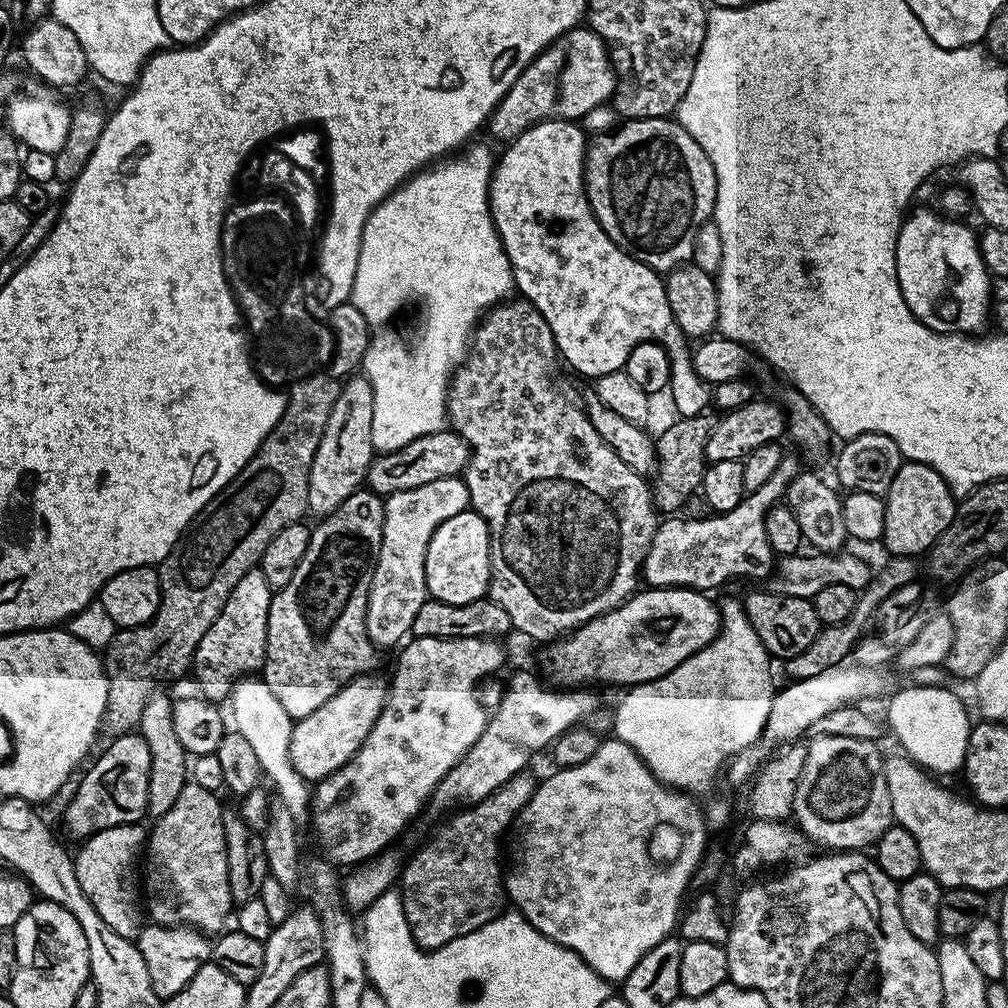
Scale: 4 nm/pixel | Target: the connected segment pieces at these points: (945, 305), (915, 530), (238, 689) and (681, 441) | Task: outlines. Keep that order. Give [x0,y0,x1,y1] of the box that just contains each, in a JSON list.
[[896,210,993,334],[882,463,957,557],[231,678,310,822],[651,414,717,514]]

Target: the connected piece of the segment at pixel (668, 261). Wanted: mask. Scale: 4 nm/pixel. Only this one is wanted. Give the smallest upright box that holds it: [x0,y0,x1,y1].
[584,116,716,274]

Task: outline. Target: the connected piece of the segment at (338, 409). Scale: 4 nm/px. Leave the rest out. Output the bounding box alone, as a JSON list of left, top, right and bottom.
[308,374,374,518]

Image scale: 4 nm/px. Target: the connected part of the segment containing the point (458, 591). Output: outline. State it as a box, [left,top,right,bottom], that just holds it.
[426,510,492,604]

